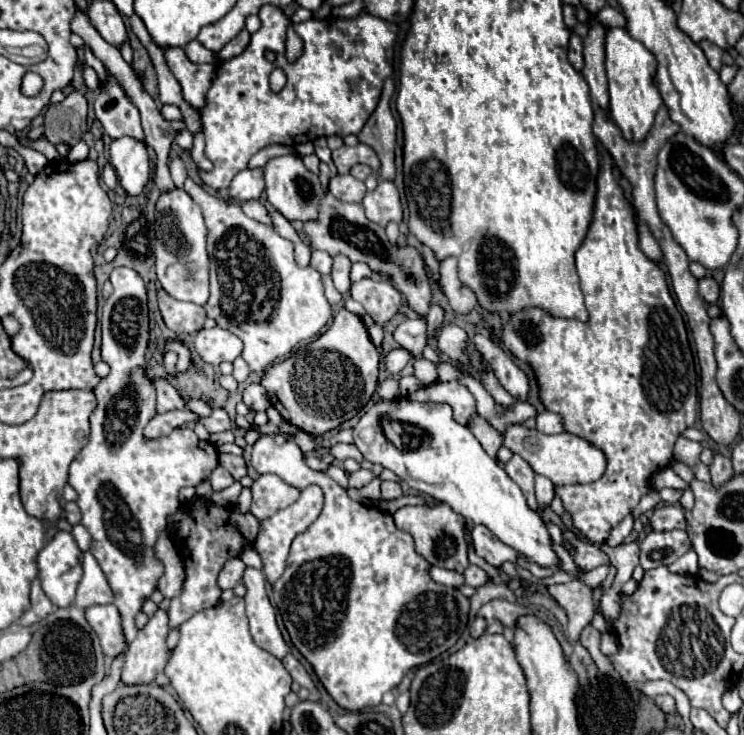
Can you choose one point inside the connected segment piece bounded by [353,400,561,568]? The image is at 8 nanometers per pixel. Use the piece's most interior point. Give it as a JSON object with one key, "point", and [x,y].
{"point":[435,455]}

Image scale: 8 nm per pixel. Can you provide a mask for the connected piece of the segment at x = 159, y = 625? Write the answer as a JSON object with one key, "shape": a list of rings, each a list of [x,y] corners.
{"shape":[[[157,610],[157,614],[147,622],[145,628],[139,630],[137,638],[129,646],[121,674],[123,684],[149,684],[159,672],[163,672],[167,664],[167,634],[167,612]]]}

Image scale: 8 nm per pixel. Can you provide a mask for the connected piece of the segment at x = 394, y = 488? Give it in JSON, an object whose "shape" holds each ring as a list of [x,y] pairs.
{"shape":[[[381,482],[381,498],[395,500],[401,496],[401,486],[397,482]]]}

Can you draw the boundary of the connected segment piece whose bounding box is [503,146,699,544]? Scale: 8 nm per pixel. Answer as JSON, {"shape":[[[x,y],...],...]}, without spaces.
{"shape":[[[601,146],[599,152],[601,172],[597,180],[593,224],[577,250],[577,268],[589,322],[553,318],[543,310],[529,308],[521,314],[513,314],[503,326],[505,348],[515,358],[527,362],[535,372],[541,404],[549,412],[561,416],[565,432],[587,440],[607,458],[605,476],[597,482],[561,486],[555,490],[561,496],[565,510],[571,514],[575,528],[595,544],[605,542],[611,528],[629,516],[639,500],[651,490],[653,474],[669,466],[675,440],[685,428],[695,424],[699,404],[695,364],[685,322],[667,290],[663,270],[655,262],[649,262],[637,246],[637,226],[633,226],[633,214],[629,214],[629,206],[625,206],[625,198],[621,198],[621,188],[617,186],[619,170],[615,170],[613,158]]]}

